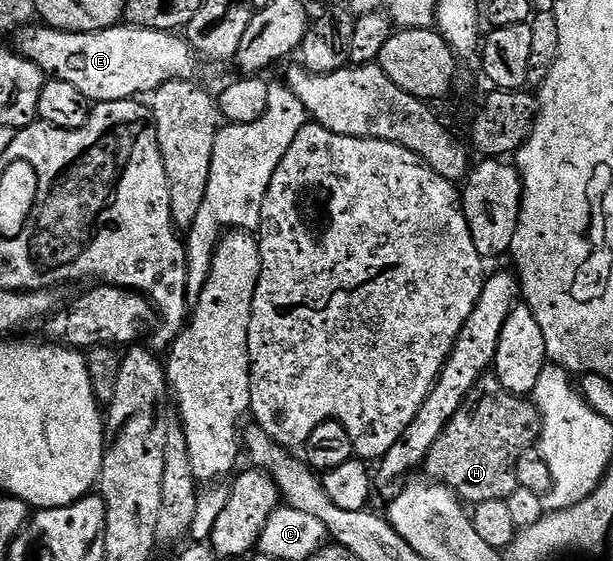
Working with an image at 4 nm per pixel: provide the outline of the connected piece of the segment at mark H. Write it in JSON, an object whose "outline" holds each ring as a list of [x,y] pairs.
{"outline":[[[483,374],[426,451],[424,472],[431,481],[453,490],[467,505],[506,501],[519,487],[514,473],[517,459],[524,450],[535,447],[541,435],[542,416],[533,399],[504,390],[497,376]]]}

